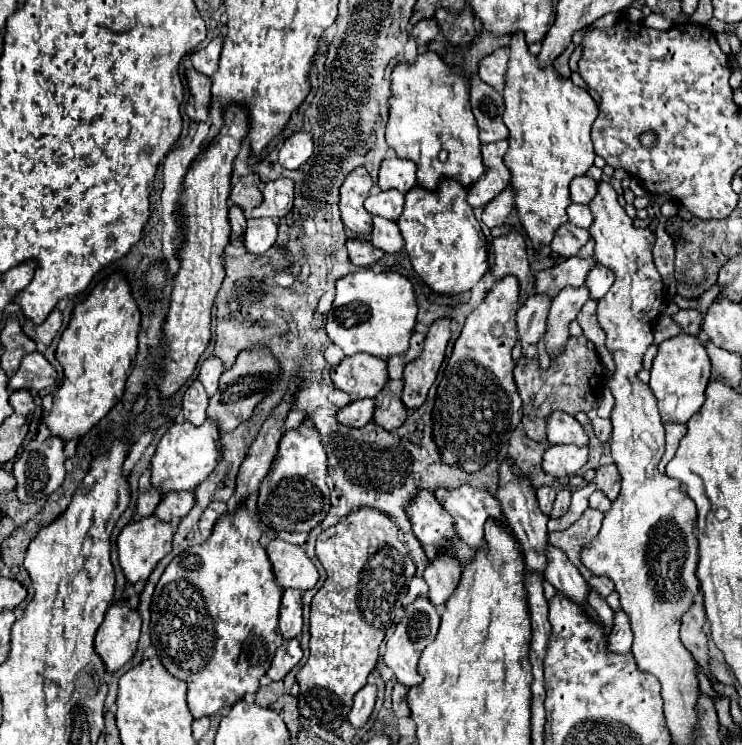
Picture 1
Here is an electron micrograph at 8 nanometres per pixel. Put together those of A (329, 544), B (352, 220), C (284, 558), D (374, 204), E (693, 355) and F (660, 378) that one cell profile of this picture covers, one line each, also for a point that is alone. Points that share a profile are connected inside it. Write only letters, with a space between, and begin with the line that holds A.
A
B
C
D
E F

